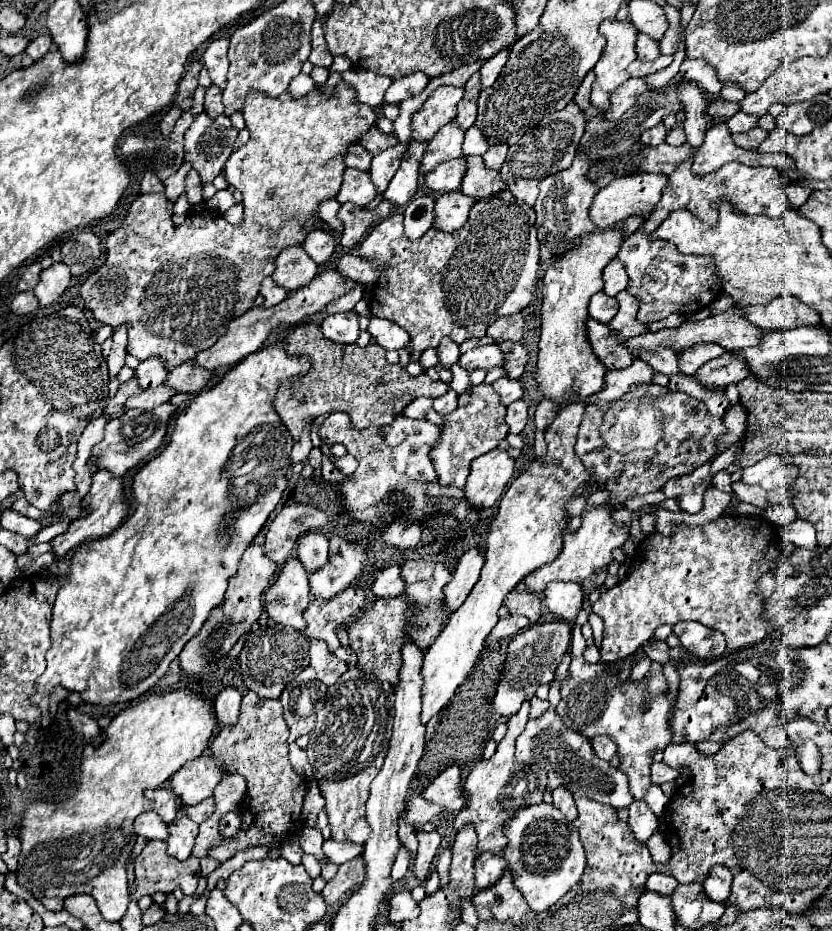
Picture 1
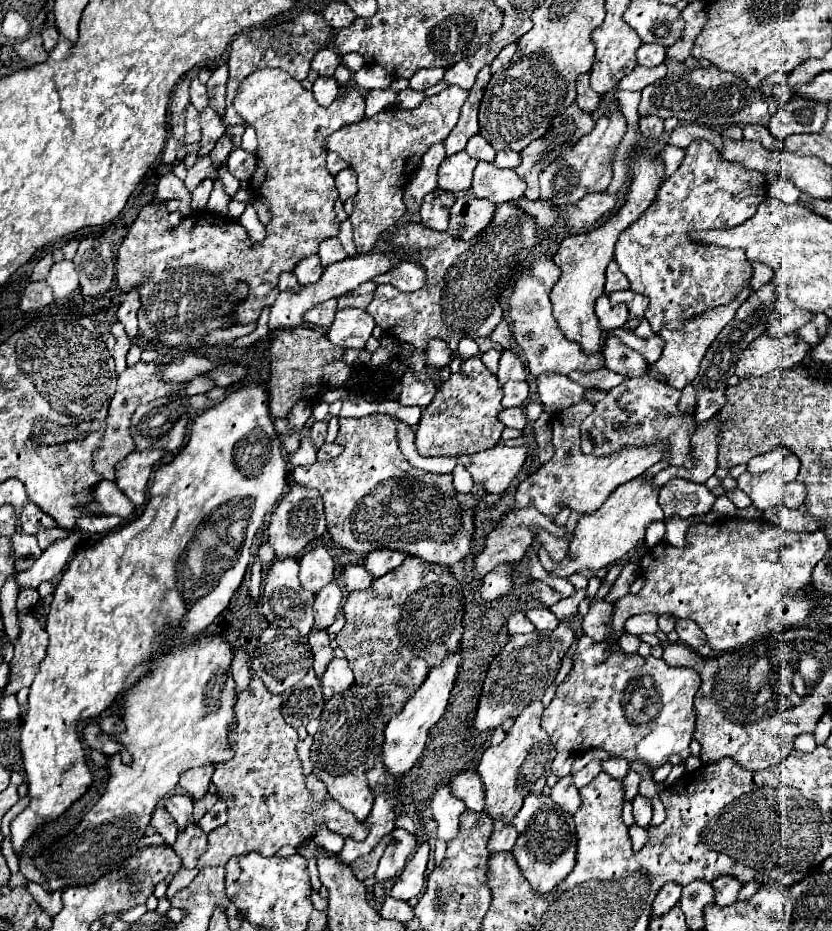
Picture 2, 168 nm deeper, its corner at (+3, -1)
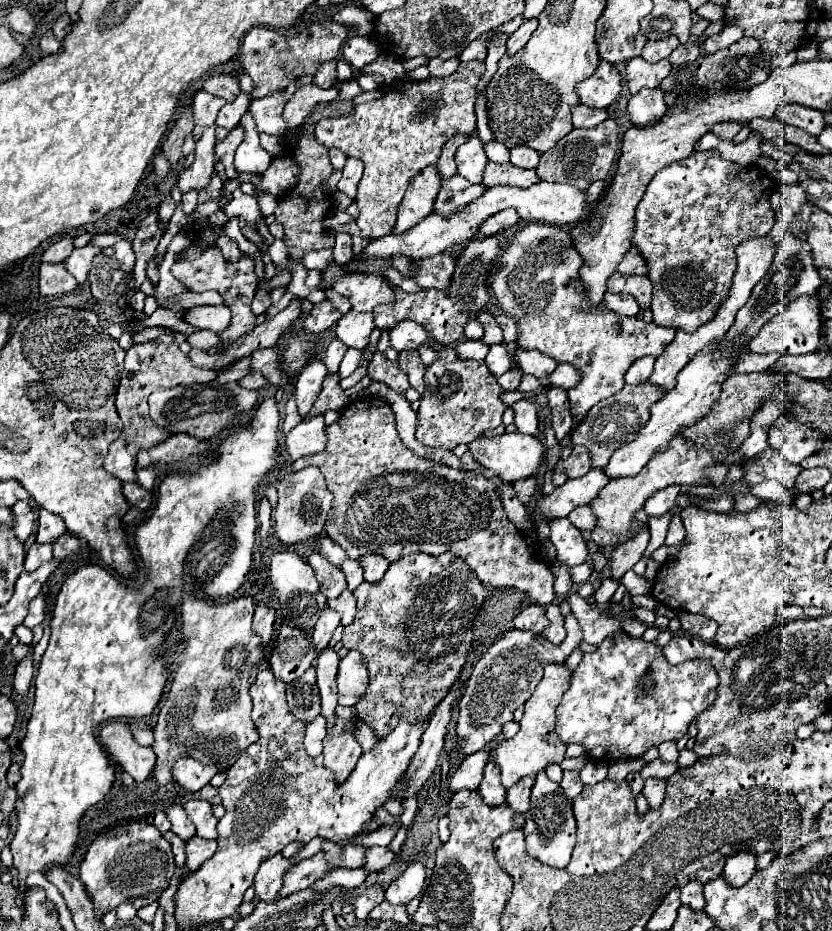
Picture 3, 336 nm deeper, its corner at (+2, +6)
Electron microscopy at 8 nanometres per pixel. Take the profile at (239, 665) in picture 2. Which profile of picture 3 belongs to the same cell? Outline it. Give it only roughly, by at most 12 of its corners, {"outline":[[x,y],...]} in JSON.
{"outline":[[258,604],[252,630],[260,648],[274,632],[274,608]]}

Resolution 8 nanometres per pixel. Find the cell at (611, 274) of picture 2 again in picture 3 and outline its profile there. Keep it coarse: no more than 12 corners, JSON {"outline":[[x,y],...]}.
{"outline":[[630,248],[616,268],[618,274],[646,274],[644,258]]}

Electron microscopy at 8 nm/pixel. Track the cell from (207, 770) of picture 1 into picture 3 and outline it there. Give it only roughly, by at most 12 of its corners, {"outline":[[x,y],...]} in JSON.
{"outline":[[182,756],[174,780],[190,792],[204,788],[218,768]]}

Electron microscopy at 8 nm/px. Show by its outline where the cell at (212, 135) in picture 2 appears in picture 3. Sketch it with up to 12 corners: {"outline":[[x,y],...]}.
{"outline":[[204,128],[194,164],[178,176],[182,192],[202,190],[214,174],[214,130]]}

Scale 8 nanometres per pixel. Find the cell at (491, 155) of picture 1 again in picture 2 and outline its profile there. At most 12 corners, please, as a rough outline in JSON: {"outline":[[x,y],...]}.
{"outline":[[503,149],[495,157],[495,165],[519,167],[519,153]]}

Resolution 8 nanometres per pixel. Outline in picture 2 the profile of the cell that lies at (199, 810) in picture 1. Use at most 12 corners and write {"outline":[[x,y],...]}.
{"outline":[[203,795],[195,801],[195,821],[217,803],[217,795]]}

